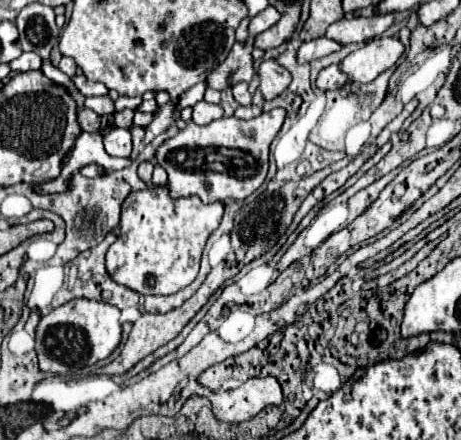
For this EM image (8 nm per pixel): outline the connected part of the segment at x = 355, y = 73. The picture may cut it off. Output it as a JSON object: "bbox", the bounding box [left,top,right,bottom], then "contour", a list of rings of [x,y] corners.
{"bbox":[340,36,404,82],"contour":[[[396,36],[372,38],[362,48],[348,54],[340,62],[340,68],[354,82],[372,82],[380,72],[392,68],[402,56],[402,52],[404,46]]]}

